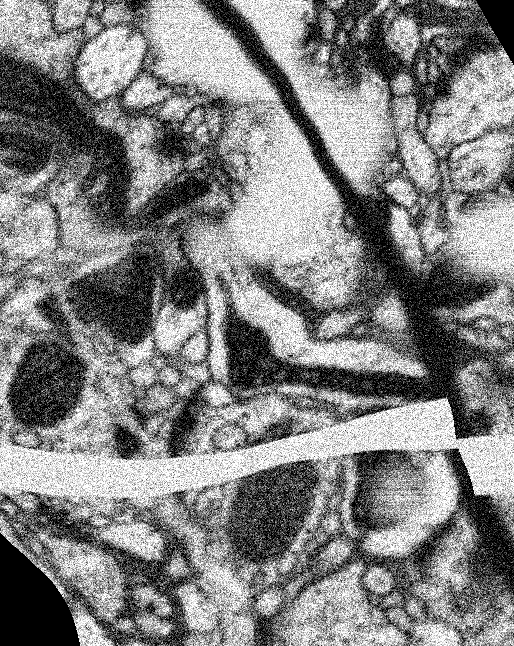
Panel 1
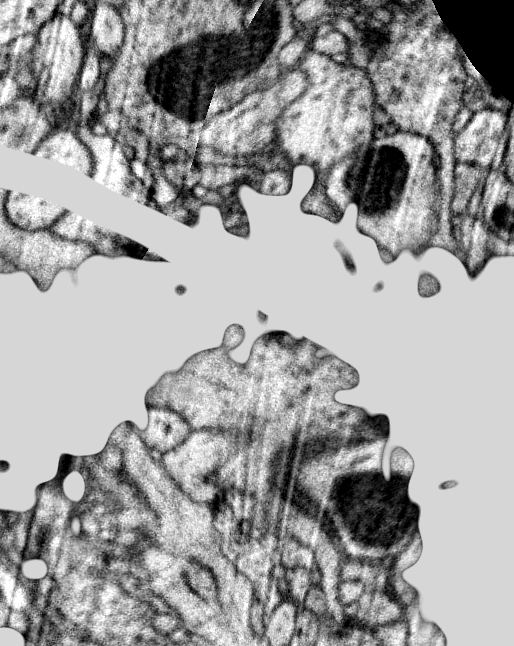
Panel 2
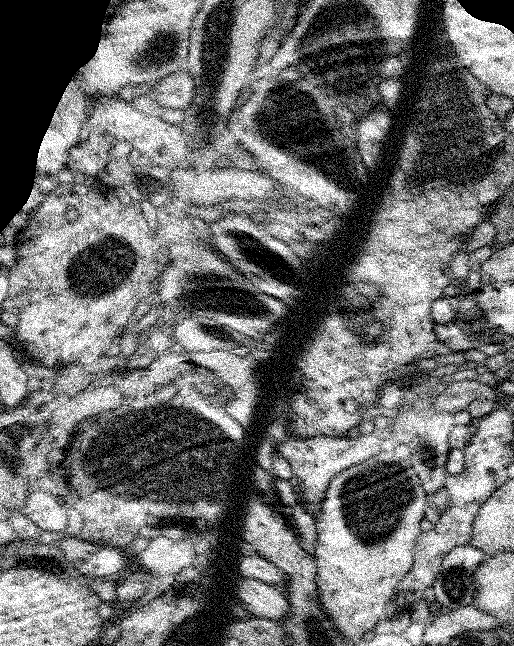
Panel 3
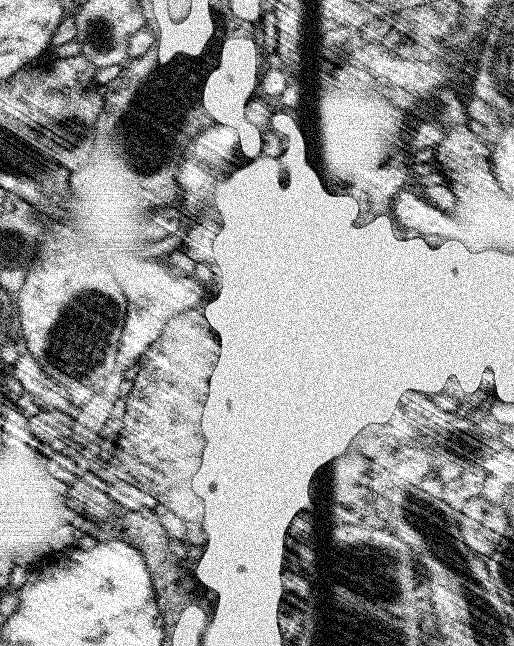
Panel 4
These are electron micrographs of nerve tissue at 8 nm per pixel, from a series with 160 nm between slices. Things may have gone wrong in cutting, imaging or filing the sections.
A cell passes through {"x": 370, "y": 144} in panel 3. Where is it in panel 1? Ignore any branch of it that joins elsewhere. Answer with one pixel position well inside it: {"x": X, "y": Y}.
{"x": 108, "y": 63}

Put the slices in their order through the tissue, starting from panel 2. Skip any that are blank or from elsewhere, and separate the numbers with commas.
2, 1, 4, 3

